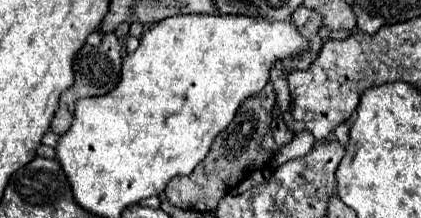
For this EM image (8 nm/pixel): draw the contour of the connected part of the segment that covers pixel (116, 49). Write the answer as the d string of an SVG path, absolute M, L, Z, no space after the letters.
M105 34L103 42L97 48L85 44L77 52L77 56L73 60L75 84L61 94L61 106L59 106L59 110L53 118L53 124L51 124L51 130L55 134L59 134L59 136L65 134L69 130L69 126L73 124L73 120L75 120L75 102L77 100L81 100L85 96L103 96L119 84L119 80L121 80L121 60L123 60L123 46L121 46L121 42L117 40L115 34Z

